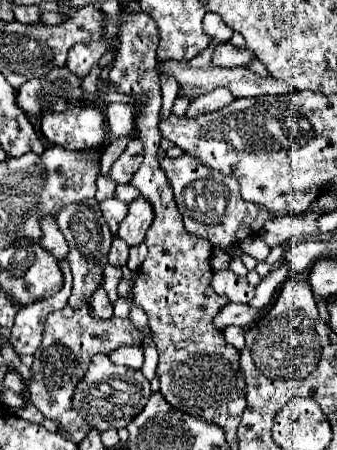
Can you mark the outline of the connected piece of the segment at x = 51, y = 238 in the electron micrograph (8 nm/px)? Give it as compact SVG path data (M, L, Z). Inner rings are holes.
M53 216L41 218L41 230L43 230L43 236L39 240L39 246L43 246L43 250L51 252L57 260L65 260L69 246L67 246L67 240L63 238L55 218Z

